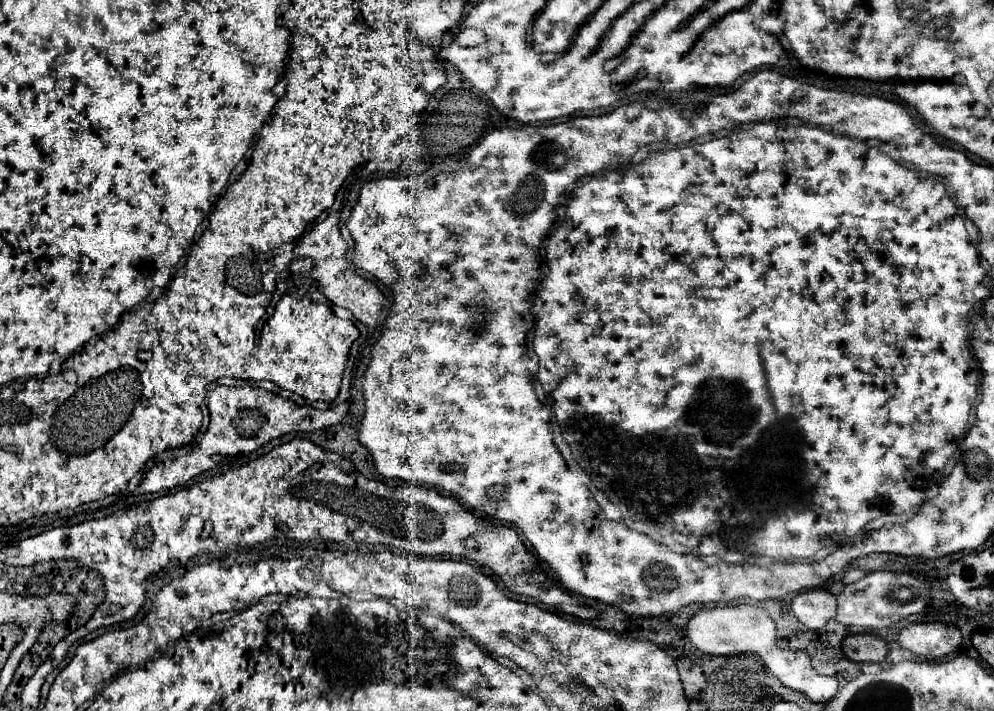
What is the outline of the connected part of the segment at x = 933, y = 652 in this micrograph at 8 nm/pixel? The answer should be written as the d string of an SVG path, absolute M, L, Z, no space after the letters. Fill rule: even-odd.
M915 622L901 630L899 644L925 658L941 658L961 646L961 632L953 624Z

